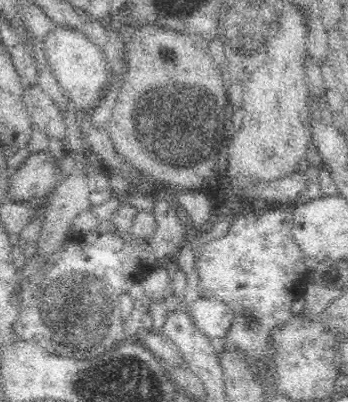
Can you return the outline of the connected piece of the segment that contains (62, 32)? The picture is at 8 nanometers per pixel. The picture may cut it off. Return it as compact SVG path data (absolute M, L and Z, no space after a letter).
M66 26L55 27L42 40L44 59L52 77L58 81L58 88L62 89L64 99L72 108L92 112L94 106L103 97L104 86L110 81L110 71L105 54L98 45L85 34Z

